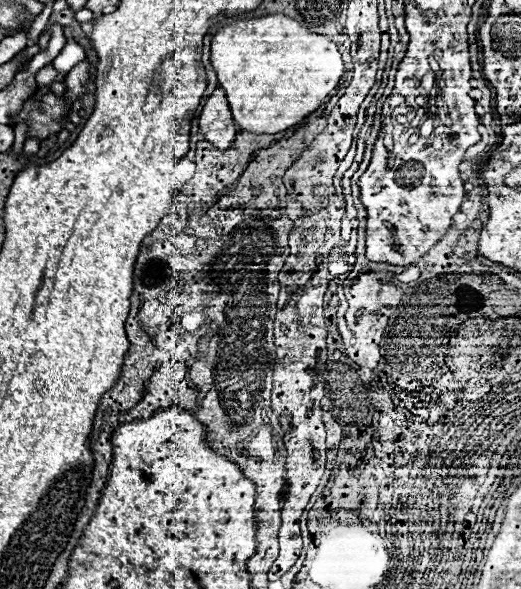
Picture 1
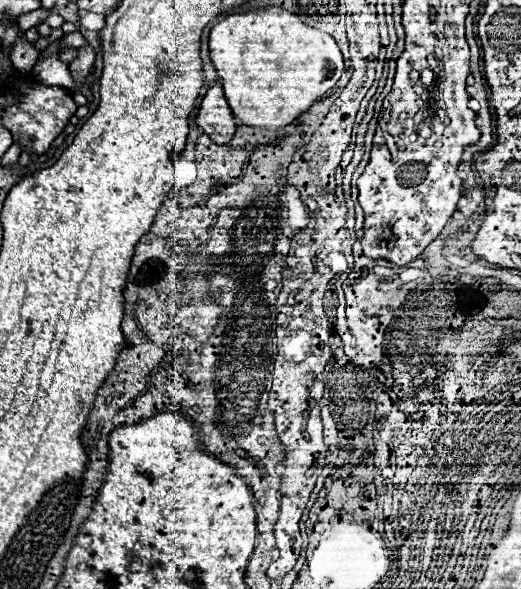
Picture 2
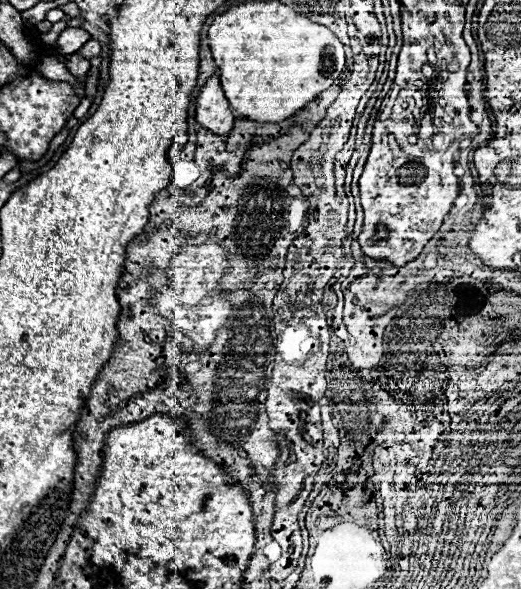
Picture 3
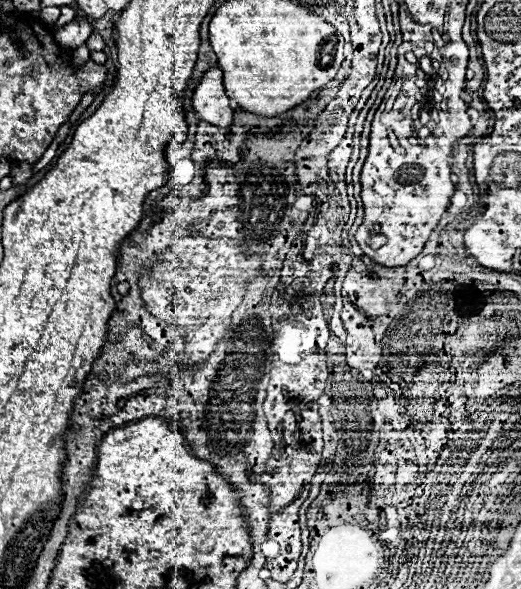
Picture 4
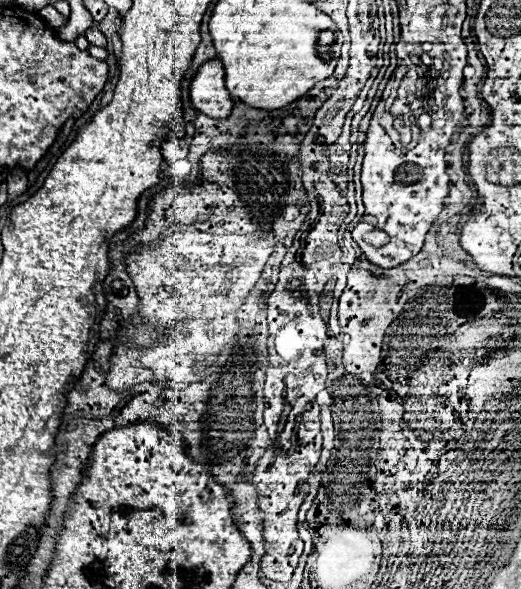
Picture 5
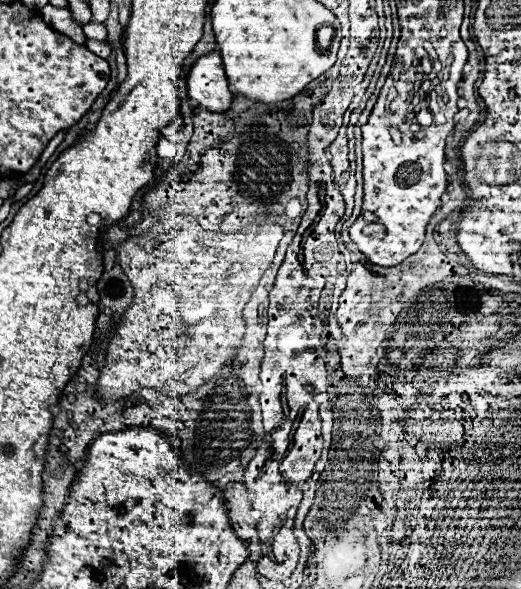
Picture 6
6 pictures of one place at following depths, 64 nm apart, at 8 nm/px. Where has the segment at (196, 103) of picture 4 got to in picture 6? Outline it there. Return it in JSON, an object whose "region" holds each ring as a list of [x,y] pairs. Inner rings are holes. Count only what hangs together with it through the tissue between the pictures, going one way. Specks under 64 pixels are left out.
{"region":[[[212,50],[200,56],[188,70],[188,96],[212,112],[226,112],[232,102],[228,80],[222,68],[220,52]]]}

